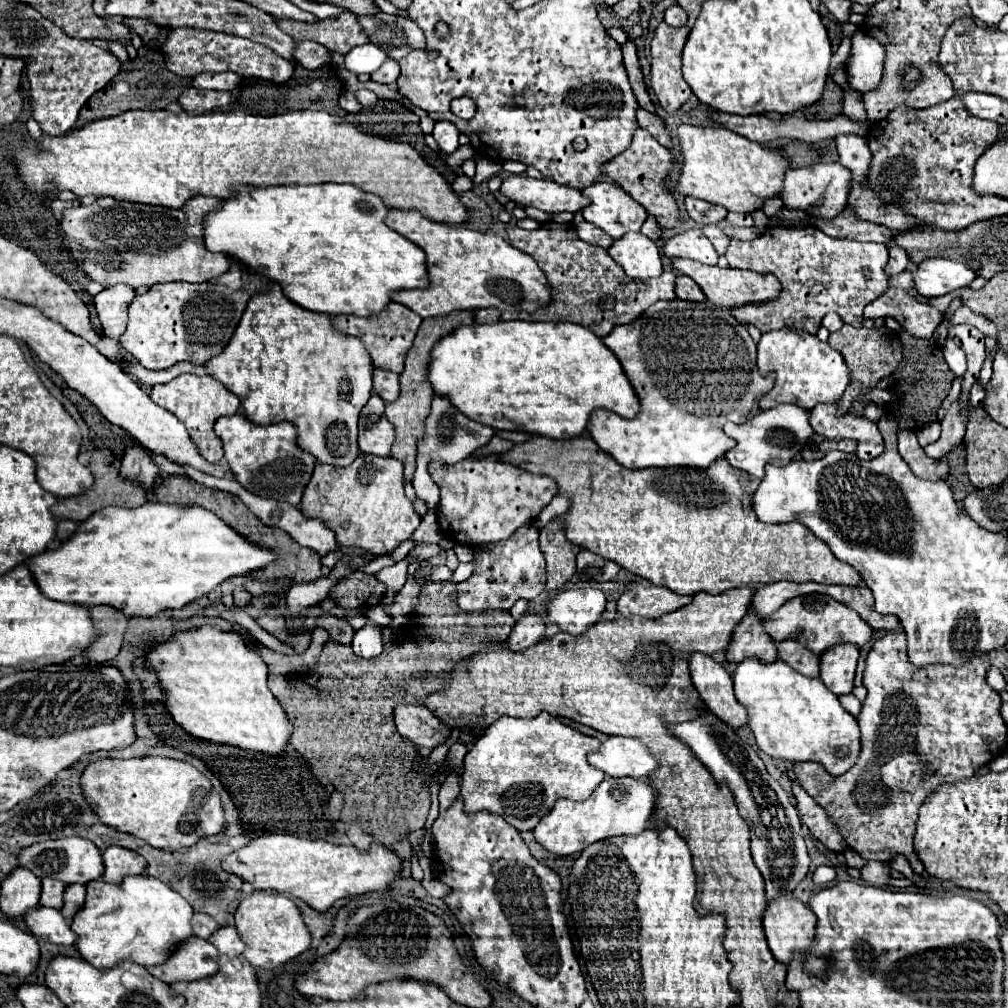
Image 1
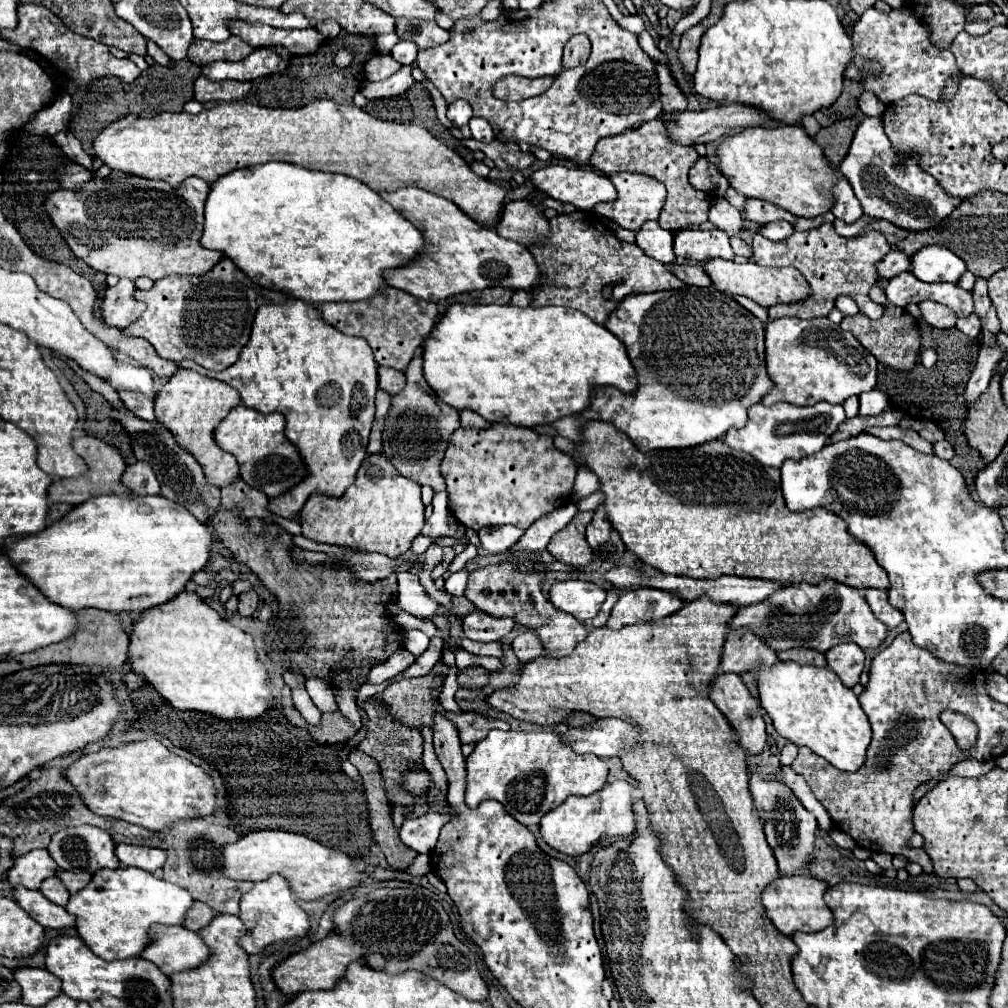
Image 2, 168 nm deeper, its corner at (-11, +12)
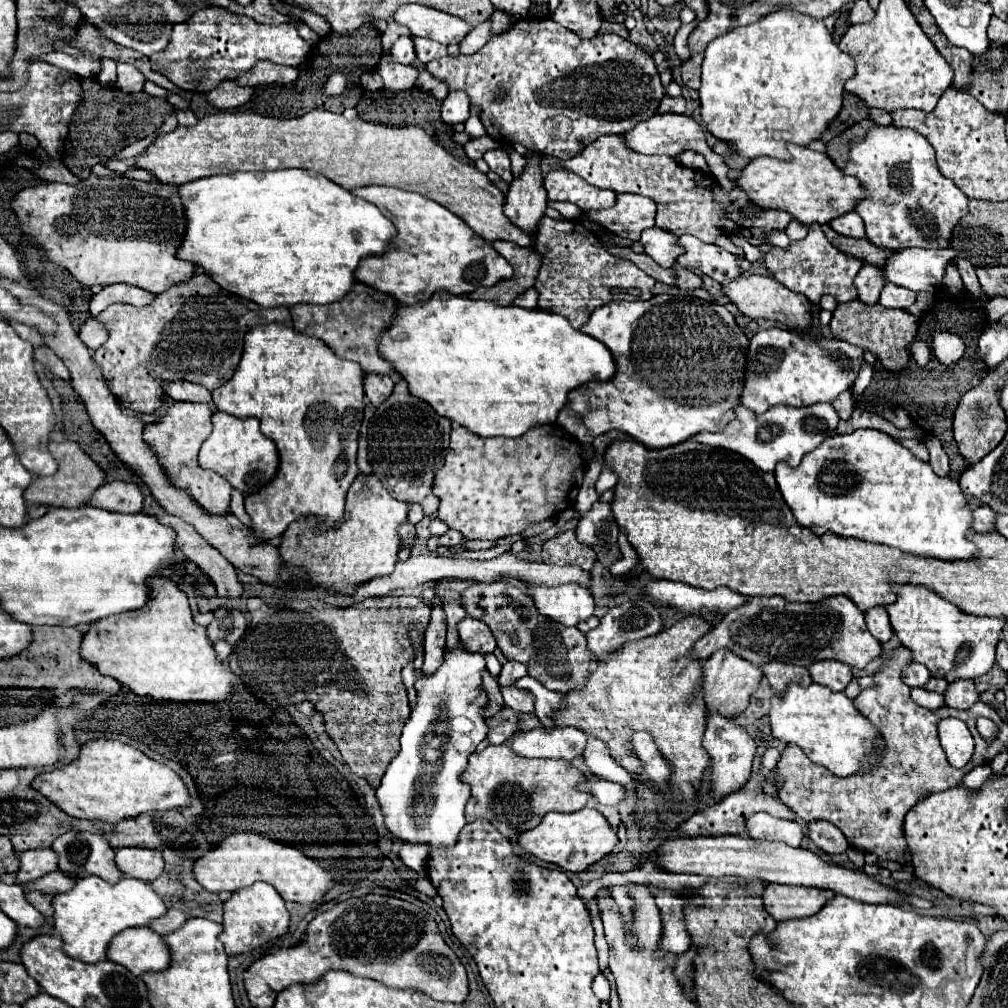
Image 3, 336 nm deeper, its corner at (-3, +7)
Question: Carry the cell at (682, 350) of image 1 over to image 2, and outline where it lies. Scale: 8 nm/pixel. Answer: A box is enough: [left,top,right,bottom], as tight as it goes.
[582,288,774,452]

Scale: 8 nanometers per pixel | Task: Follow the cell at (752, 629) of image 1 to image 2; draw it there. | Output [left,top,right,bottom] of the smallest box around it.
[722,628,778,674]

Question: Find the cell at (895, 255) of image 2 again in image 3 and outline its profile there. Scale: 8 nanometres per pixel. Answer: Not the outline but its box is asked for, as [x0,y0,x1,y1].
[854,265,884,305]

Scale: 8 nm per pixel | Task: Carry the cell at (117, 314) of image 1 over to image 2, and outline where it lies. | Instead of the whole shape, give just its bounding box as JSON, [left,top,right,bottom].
[102,278,144,328]

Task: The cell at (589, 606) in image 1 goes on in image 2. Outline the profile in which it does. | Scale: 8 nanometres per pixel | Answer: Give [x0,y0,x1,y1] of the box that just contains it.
[548,580,606,626]

